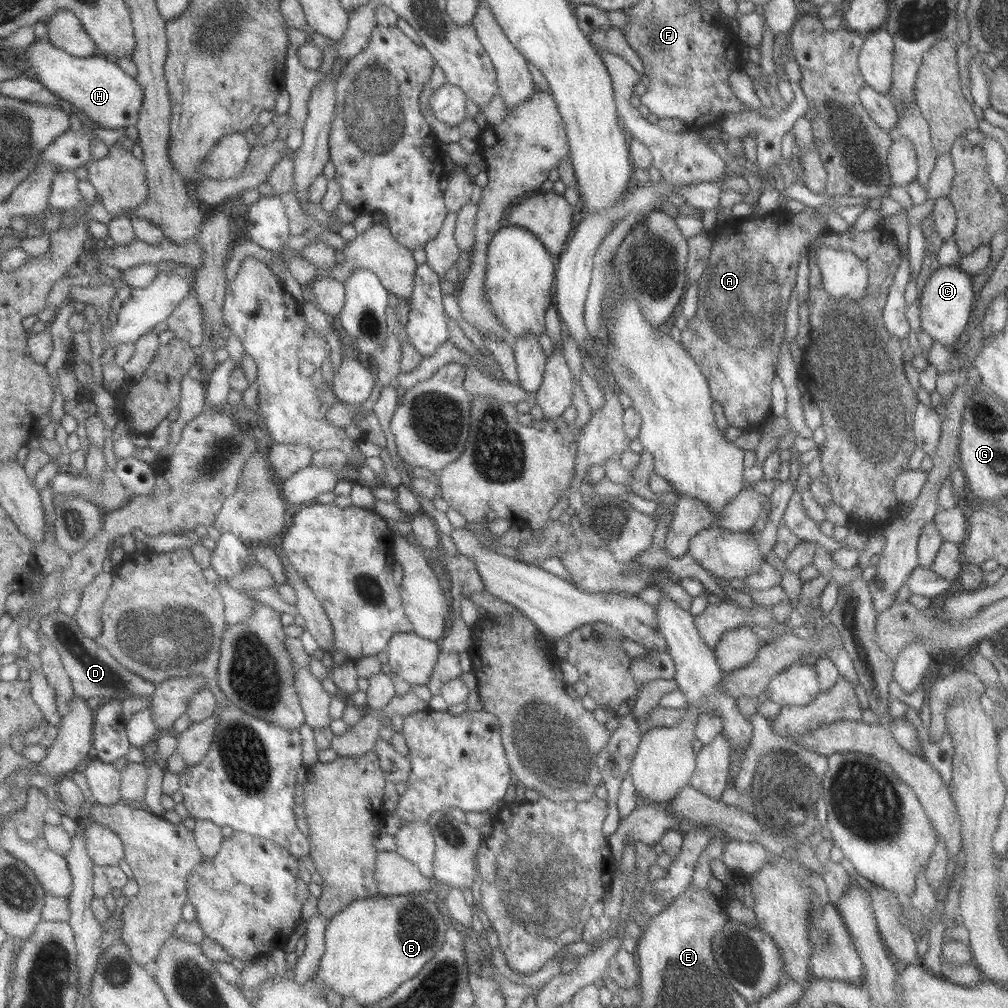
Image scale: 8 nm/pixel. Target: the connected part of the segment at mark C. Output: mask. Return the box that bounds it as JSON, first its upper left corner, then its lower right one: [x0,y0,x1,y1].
[918,267,974,346]

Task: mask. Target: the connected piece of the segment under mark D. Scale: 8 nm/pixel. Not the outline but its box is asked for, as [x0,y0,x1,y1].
[39,611,158,702]

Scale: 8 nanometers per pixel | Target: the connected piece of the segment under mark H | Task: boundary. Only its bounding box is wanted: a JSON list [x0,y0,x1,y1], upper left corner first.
[26,37,144,130]

